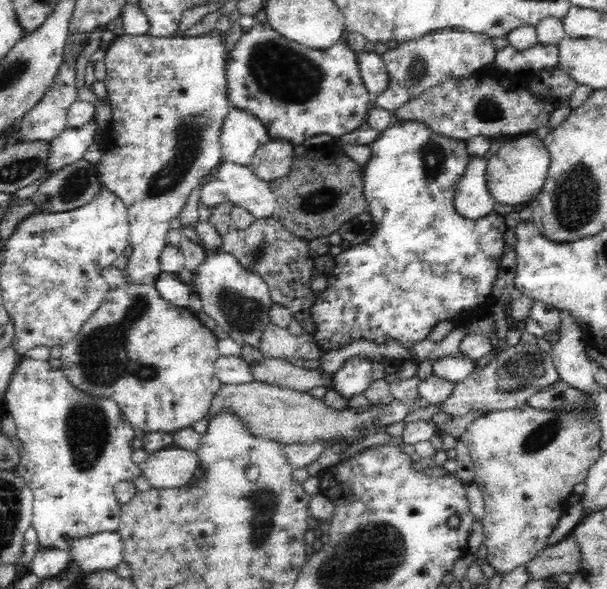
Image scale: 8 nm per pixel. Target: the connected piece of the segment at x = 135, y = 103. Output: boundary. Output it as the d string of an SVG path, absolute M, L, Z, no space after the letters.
M216 29L208 34L200 36L175 35L173 37L151 37L145 35L129 35L122 34L106 49L103 59L106 64L106 77L103 80L106 85L110 107L112 109L112 120L110 129L107 133L107 141L103 144L102 159L96 164L98 177L102 188L111 191L117 195L121 201L125 203L128 209L128 222L130 227L129 243L132 244L133 251L129 258L129 264L123 270L123 279L126 285L141 284L154 285L161 272L161 251L167 245L166 235L171 229L169 223L172 219L178 217L181 213L187 199L196 187L202 186L207 178L211 175L211 169L216 167L222 161L222 153L220 147L220 132L232 105L230 104L227 87L226 87L226 71L225 71L225 38Z

